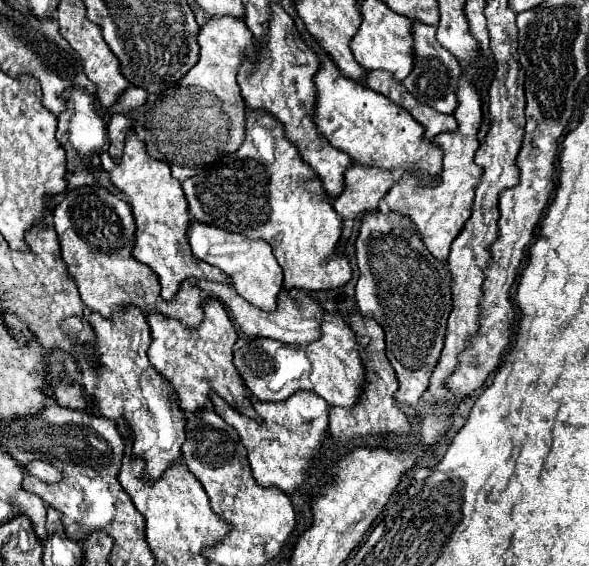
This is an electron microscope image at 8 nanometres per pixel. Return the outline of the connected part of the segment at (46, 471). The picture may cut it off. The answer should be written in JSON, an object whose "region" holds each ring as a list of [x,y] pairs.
{"region":[[[33,461],[33,463],[29,463],[27,467],[29,467],[29,473],[33,473],[35,477],[39,477],[39,479],[43,479],[43,481],[55,483],[55,481],[61,479],[61,473],[59,473],[55,467],[51,467],[47,461]]]}

